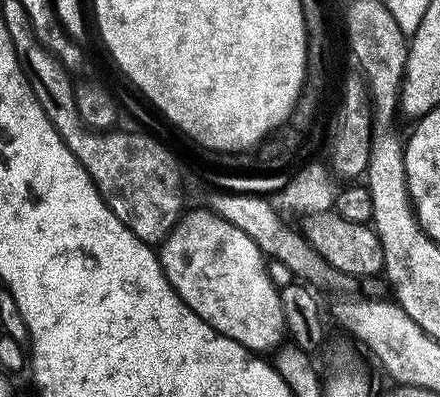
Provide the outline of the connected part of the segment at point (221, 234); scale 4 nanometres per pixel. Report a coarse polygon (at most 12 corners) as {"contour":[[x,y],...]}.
{"contour":[[202,207],[160,245],[171,287],[258,355],[287,336],[260,247]]}

